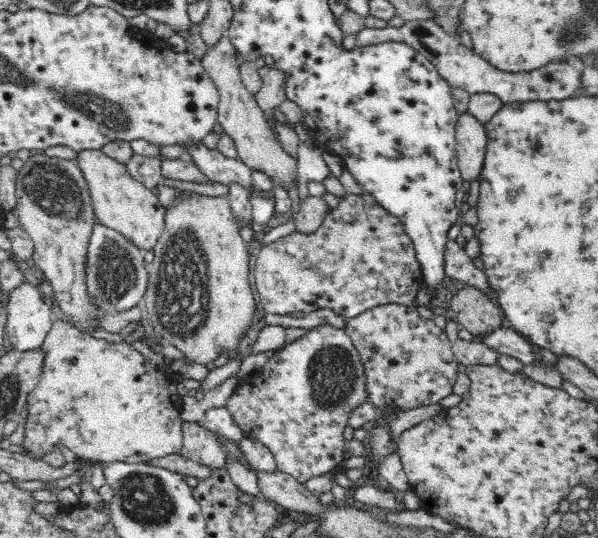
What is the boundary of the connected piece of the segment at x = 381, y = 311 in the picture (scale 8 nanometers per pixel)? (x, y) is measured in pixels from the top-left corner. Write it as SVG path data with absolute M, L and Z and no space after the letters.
M391 303L369 308L369 310L361 312L359 316L345 318L345 330L361 357L361 363L363 363L366 400L379 411L379 416L372 420L374 423L371 429L367 430L369 448L365 452L368 462L367 469L375 467L378 470L380 464L390 454L396 452L395 440L390 434L390 425L387 421L388 417L419 406L437 404L442 398L451 394L459 373L457 371L459 362L454 356L445 330L437 327L433 320L421 317L412 305Z

